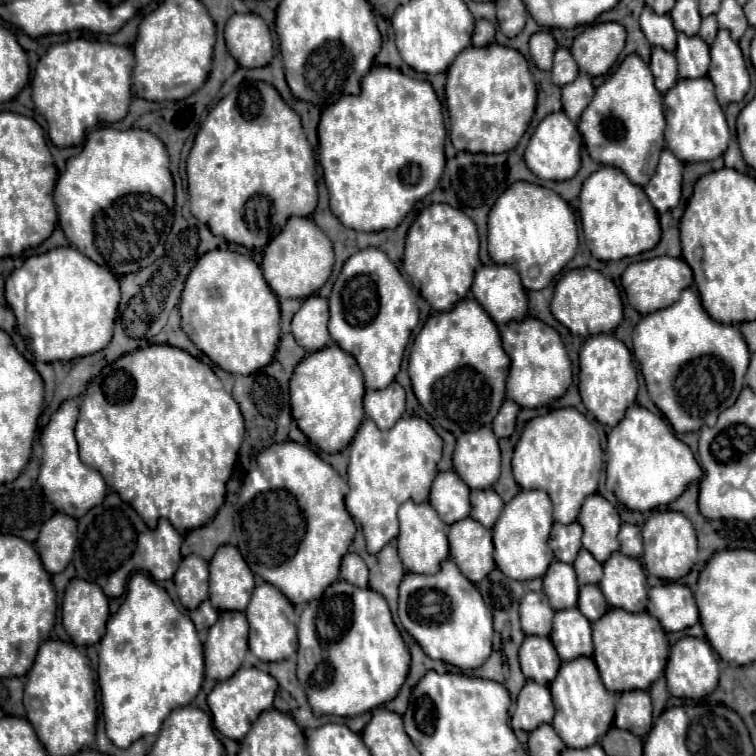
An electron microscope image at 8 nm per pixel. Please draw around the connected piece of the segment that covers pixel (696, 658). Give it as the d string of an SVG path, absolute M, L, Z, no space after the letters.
M682 637L670 649L670 657L668 657L664 675L668 681L670 695L680 697L680 699L700 699L712 693L714 687L718 685L718 661L714 659L714 653L704 639Z

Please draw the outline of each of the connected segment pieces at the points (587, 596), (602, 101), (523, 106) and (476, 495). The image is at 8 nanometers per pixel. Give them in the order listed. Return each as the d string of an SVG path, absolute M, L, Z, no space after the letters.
M598 585L580 587L578 609L586 615L588 621L596 621L596 619L600 619L600 615L604 615L608 611L608 603Z
M628 55L608 81L596 89L578 121L588 155L600 165L622 169L636 185L648 183L652 171L656 171L660 151L664 149L664 127L662 93L656 91L652 71L638 55Z
M490 43L486 47L466 47L448 67L446 103L450 115L450 139L456 149L470 153L504 153L518 145L536 107L536 83L530 75L528 61L516 49Z
M480 489L480 491L472 491L470 493L470 503L472 503L472 511L470 517L484 523L484 527L492 527L492 523L496 523L504 501L496 495L496 491L492 489Z

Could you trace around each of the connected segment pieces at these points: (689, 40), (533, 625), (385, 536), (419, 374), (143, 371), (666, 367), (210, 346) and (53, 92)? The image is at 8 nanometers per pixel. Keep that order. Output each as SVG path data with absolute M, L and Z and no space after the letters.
M678 33L678 47L676 47L676 59L678 59L678 75L680 77L704 77L710 63L708 45L698 37L688 37L684 33Z
M528 591L520 599L518 613L520 613L522 631L526 635L548 637L548 631L552 631L552 615L554 615L554 611L552 611L544 591Z
M402 417L394 427L382 431L364 419L350 443L348 463L348 495L346 509L360 521L368 551L376 553L398 535L398 507L412 499L422 503L428 499L428 487L436 477L436 465L442 457L442 439L432 425L420 417Z
M462 299L450 311L432 313L430 319L424 323L422 331L416 335L408 361L408 375L416 399L440 427L448 429L454 435L460 435L462 431L474 431L476 427L488 427L492 423L506 397L504 391L506 373L508 373L508 355L502 349L500 333L494 321L474 299Z
M148 345L146 349L136 349L136 351L120 357L114 365L106 365L90 381L90 385L83 394L82 405L79 407L78 423L76 423L76 441L80 447L80 459L88 467L98 469L100 475L104 477L106 485L110 489L114 489L126 503L130 503L150 529L156 527L160 517L166 517L180 533L206 525L222 507L224 495L226 495L226 481L230 479L236 465L242 437L244 437L244 419L242 419L240 407L232 399L232 395L228 395L224 391L222 381L214 375L214 371L208 365L204 365L202 361L194 359L186 351L172 347L172 345Z
M686 287L674 305L646 315L634 327L632 343L634 343L634 357L640 363L650 399L664 413L664 417L670 421L676 433L698 431L702 425L712 427L712 423L716 423L716 417L736 401L740 389L744 387L744 373L748 369L750 351L742 333L732 325L722 325L714 321L704 311L700 295L692 287Z
M226 249L204 253L186 277L178 311L188 339L224 371L250 375L272 361L280 339L280 307L250 257Z
M84 37L72 39L66 43L52 45L46 55L40 57L32 77L32 101L38 113L48 121L48 135L56 147L70 147L84 141L86 133L92 131L98 123L114 123L126 117L130 105L130 75L134 67L134 55L130 47L88 41Z

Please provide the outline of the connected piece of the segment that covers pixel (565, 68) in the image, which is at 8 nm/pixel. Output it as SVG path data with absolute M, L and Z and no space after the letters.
M558 47L556 53L554 53L554 67L552 67L552 81L556 85L564 85L564 83L570 83L572 79L576 79L578 75L578 67L576 67L576 61L572 59L572 53L570 49L564 49L564 47Z

